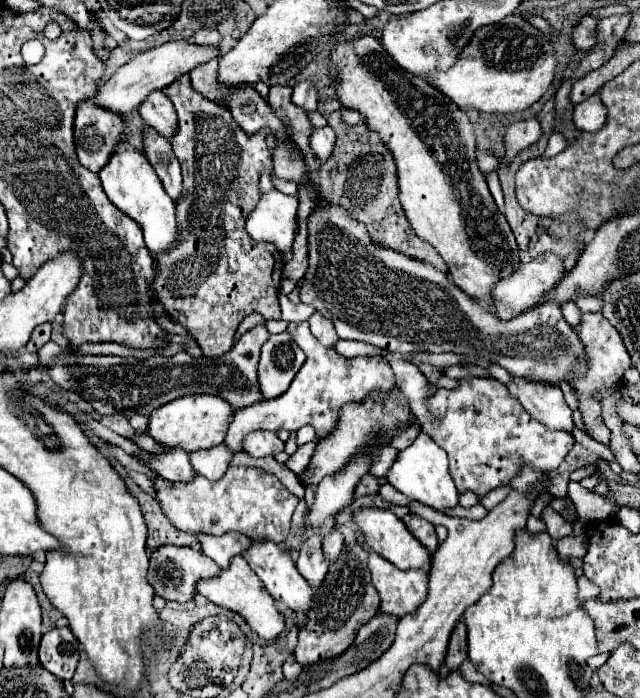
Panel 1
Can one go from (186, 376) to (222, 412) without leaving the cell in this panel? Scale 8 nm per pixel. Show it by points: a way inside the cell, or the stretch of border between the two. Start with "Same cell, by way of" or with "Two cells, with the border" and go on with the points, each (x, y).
Two cells, with the border (149, 416), (156, 407), (161, 407), (164, 403), (195, 394), (217, 395), (224, 399), (225, 402), (230, 403), (234, 409)

